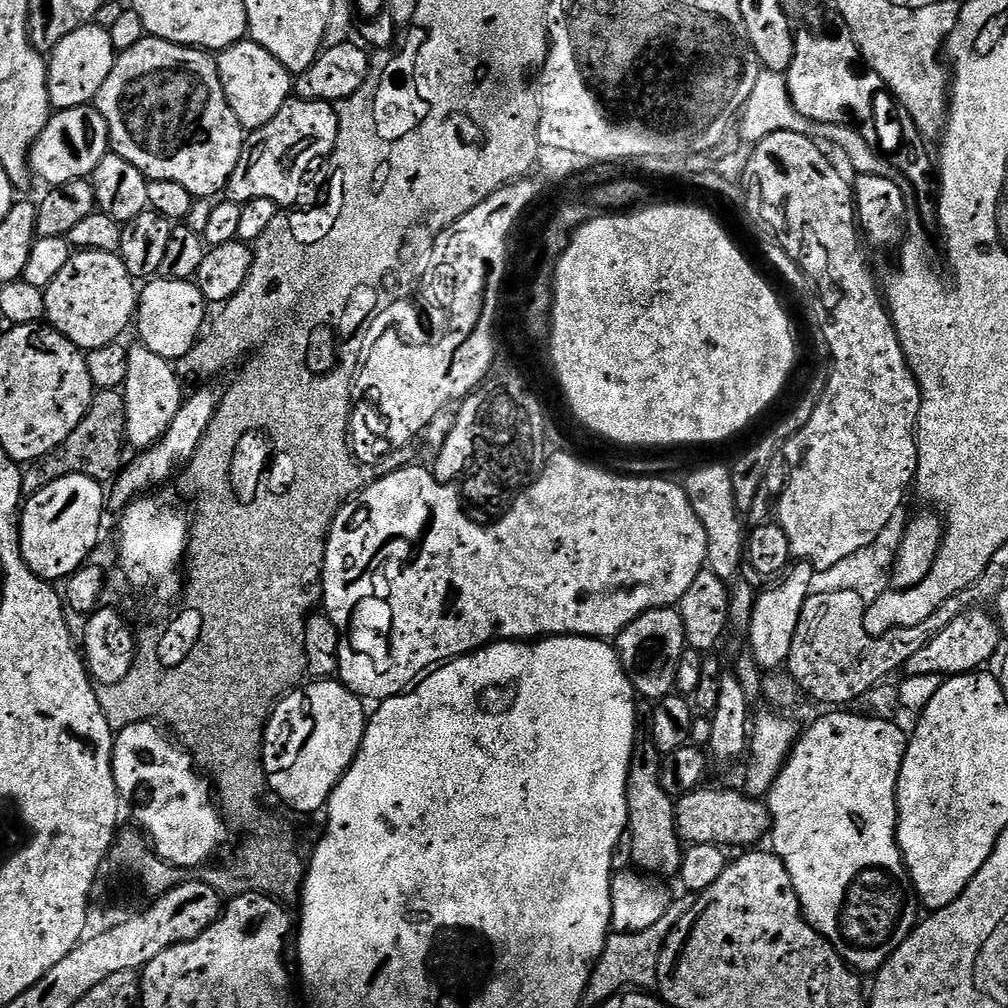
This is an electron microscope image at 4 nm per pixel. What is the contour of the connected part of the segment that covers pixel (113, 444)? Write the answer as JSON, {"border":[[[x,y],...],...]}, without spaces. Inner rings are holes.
{"border":[[[99,389],[92,397],[87,414],[71,432],[66,442],[24,468],[25,497],[33,496],[58,478],[72,475],[94,478],[103,484],[111,483],[124,465],[122,446],[125,447],[126,444],[123,435],[125,422],[123,393],[119,389]]]}

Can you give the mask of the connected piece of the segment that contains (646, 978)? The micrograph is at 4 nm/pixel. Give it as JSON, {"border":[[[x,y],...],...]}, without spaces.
{"border":[[[688,894],[684,897],[673,899],[672,905],[666,910],[666,914],[659,922],[654,922],[650,930],[641,932],[612,932],[596,968],[592,971],[592,977],[588,988],[584,991],[583,1003],[603,1006],[611,996],[621,995],[625,990],[652,990],[657,987],[658,962],[664,949],[664,943],[670,938],[674,926],[682,922],[682,918],[690,910],[693,897]]]}

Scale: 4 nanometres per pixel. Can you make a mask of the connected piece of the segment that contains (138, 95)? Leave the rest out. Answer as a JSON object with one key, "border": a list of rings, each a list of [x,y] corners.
{"border":[[[145,35],[138,46],[117,55],[110,78],[98,90],[94,107],[106,118],[111,151],[138,166],[149,181],[178,182],[194,198],[216,198],[227,189],[244,149],[246,130],[226,102],[215,59],[209,53]]]}

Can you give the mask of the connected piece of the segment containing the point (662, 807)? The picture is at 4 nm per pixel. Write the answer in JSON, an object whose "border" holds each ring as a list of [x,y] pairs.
{"border":[[[651,742],[637,743],[628,771],[628,832],[634,838],[631,863],[639,871],[657,878],[675,877],[683,865],[685,845],[676,829],[676,806],[673,797],[660,784],[662,753]]]}

